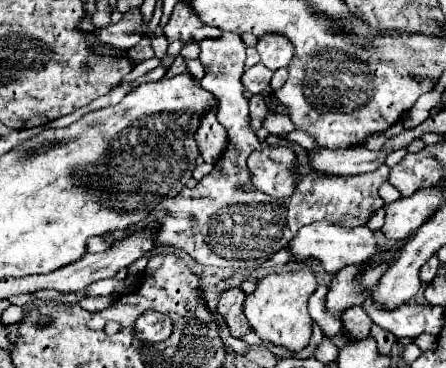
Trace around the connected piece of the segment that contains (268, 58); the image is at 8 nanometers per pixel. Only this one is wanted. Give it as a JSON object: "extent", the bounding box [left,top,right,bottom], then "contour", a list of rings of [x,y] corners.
{"extent":[256,34,294,72],"contour":[[[264,34],[258,38],[256,50],[262,58],[262,64],[272,72],[288,66],[294,56],[294,46],[282,34]]]}

